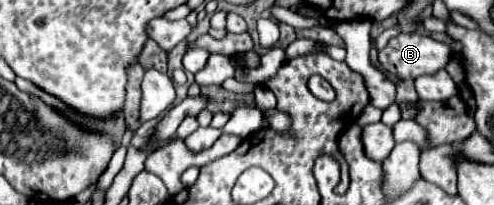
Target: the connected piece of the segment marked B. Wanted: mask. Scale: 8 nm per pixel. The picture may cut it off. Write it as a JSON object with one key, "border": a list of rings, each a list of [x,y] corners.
{"border":[[[398,34],[380,50],[378,62],[388,74],[394,74],[396,70],[402,80],[414,80],[416,76],[436,74],[446,68],[450,56],[450,46],[430,36]]]}

